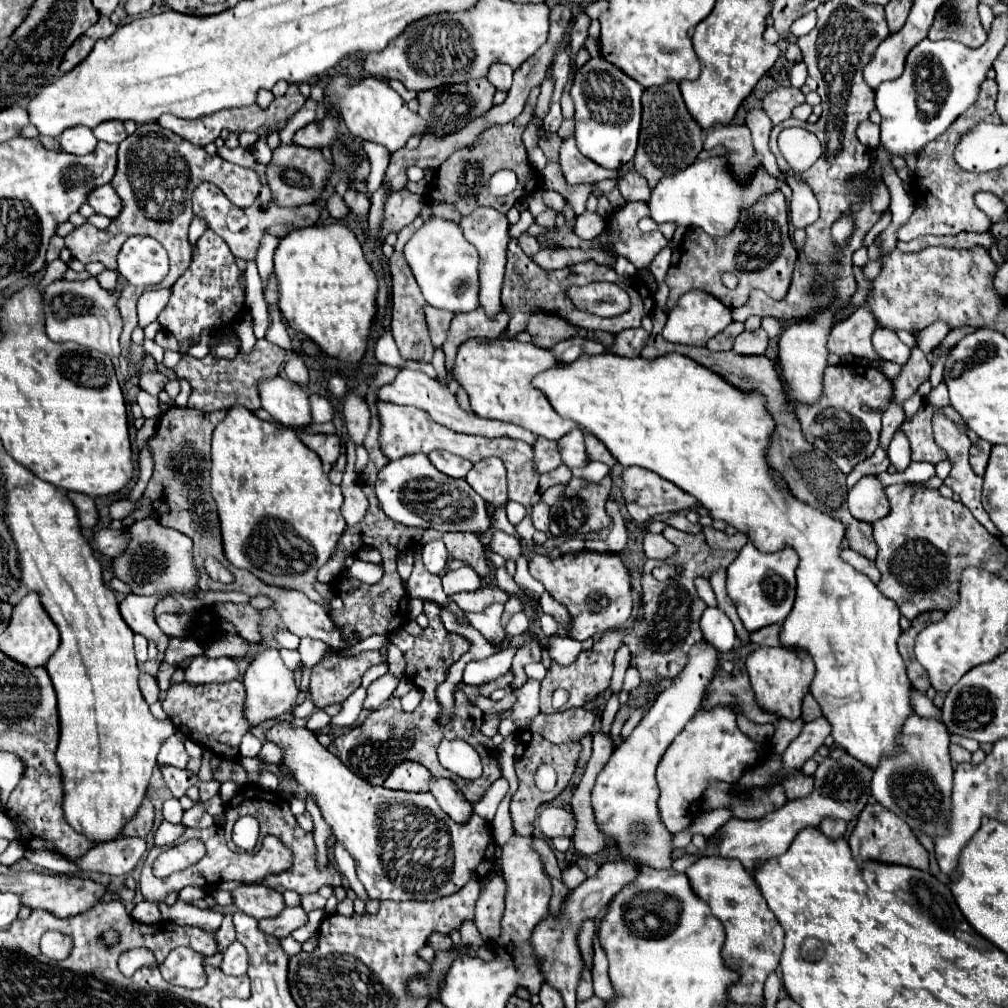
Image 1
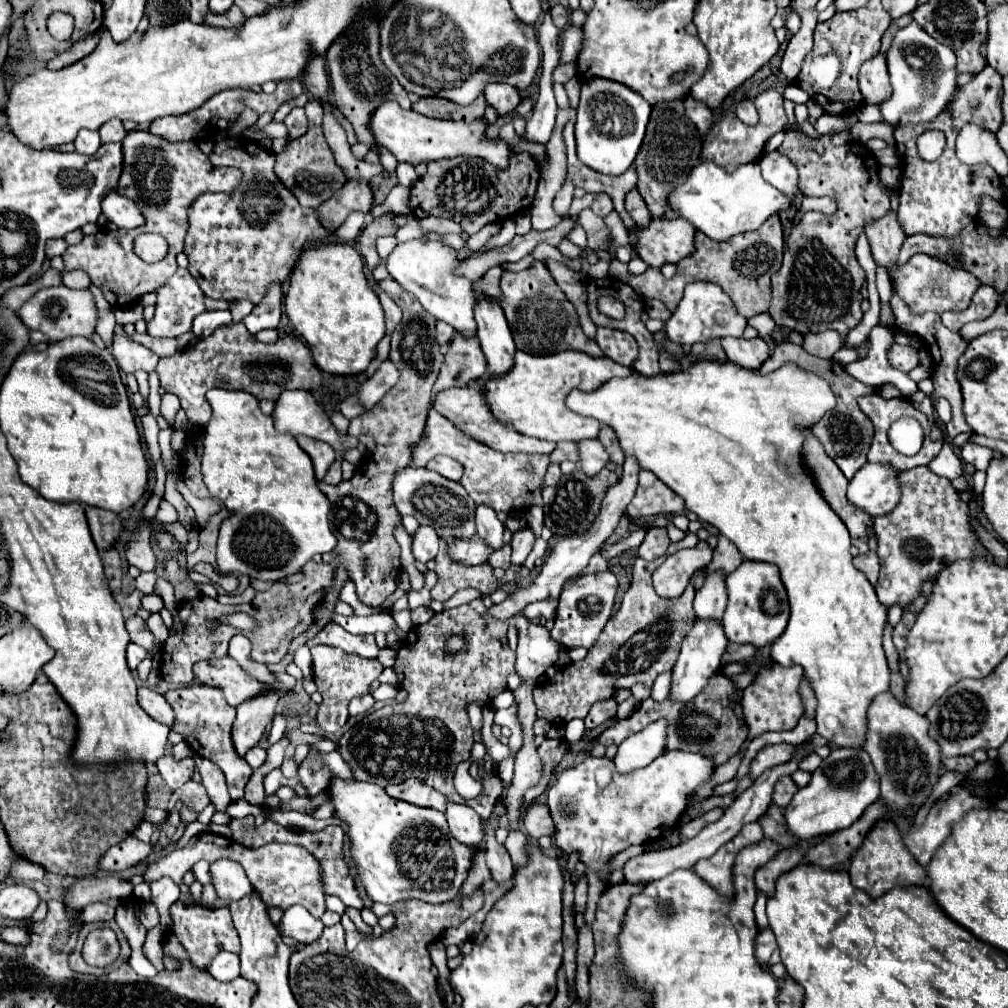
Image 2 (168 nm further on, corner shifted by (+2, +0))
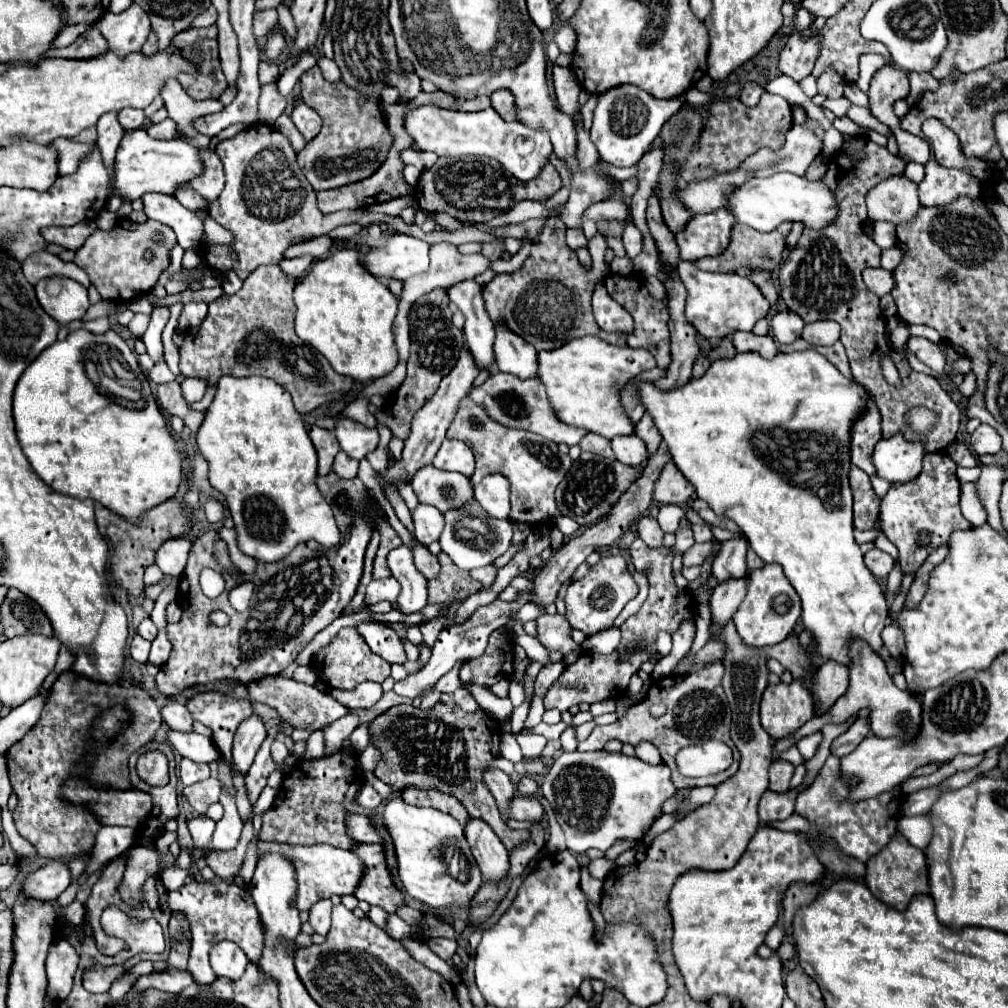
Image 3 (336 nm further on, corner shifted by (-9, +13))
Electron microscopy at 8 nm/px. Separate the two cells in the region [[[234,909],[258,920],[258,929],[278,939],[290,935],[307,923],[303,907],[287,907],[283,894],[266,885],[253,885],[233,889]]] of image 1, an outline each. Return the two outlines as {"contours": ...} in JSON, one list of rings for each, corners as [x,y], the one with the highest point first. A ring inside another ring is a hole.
{"contours":[[[[262,884],[233,889],[231,895],[234,909],[257,920],[280,916],[287,907],[282,893]]],[[[286,907],[280,916],[258,920],[258,929],[265,935],[274,935],[280,939],[304,926],[307,919],[307,911],[303,907]]]]}

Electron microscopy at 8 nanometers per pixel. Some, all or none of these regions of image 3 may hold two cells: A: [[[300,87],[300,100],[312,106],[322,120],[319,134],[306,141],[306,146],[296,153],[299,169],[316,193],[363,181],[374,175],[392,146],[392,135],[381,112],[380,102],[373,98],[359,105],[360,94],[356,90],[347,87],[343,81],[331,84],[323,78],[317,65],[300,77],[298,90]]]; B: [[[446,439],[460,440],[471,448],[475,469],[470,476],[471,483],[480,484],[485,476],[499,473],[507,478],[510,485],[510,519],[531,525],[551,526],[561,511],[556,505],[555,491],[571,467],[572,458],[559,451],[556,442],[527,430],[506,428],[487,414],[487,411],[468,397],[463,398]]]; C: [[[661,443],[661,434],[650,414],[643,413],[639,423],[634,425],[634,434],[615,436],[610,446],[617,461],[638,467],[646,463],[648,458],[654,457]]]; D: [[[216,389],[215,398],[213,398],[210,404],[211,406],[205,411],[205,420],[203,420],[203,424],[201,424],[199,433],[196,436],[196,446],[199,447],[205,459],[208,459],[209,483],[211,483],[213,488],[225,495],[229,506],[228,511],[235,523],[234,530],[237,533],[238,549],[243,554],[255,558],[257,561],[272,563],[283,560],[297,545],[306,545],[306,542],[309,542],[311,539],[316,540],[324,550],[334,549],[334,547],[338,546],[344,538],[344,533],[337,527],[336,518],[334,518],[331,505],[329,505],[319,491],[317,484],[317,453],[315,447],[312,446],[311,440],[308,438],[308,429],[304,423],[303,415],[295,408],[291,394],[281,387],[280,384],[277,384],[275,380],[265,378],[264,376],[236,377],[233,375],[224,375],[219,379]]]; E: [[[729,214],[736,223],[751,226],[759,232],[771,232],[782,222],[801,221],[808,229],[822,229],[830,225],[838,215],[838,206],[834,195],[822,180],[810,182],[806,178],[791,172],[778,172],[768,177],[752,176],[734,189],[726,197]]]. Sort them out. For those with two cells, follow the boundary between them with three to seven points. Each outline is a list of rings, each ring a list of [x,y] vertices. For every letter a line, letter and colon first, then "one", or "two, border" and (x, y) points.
A: one
B: one
C: two, border (634, 432), (643, 442), (648, 457)
D: one
E: one

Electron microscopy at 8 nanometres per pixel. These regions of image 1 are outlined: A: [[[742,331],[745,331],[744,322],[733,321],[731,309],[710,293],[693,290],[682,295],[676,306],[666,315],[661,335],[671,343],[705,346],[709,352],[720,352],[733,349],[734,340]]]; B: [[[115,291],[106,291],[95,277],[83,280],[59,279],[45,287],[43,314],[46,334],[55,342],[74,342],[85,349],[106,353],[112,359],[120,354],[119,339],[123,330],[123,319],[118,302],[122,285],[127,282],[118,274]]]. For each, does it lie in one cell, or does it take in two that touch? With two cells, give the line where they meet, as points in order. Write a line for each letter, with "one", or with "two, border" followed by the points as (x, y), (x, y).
A: two, border (732, 322), (714, 334), (705, 343), (705, 346)
B: one

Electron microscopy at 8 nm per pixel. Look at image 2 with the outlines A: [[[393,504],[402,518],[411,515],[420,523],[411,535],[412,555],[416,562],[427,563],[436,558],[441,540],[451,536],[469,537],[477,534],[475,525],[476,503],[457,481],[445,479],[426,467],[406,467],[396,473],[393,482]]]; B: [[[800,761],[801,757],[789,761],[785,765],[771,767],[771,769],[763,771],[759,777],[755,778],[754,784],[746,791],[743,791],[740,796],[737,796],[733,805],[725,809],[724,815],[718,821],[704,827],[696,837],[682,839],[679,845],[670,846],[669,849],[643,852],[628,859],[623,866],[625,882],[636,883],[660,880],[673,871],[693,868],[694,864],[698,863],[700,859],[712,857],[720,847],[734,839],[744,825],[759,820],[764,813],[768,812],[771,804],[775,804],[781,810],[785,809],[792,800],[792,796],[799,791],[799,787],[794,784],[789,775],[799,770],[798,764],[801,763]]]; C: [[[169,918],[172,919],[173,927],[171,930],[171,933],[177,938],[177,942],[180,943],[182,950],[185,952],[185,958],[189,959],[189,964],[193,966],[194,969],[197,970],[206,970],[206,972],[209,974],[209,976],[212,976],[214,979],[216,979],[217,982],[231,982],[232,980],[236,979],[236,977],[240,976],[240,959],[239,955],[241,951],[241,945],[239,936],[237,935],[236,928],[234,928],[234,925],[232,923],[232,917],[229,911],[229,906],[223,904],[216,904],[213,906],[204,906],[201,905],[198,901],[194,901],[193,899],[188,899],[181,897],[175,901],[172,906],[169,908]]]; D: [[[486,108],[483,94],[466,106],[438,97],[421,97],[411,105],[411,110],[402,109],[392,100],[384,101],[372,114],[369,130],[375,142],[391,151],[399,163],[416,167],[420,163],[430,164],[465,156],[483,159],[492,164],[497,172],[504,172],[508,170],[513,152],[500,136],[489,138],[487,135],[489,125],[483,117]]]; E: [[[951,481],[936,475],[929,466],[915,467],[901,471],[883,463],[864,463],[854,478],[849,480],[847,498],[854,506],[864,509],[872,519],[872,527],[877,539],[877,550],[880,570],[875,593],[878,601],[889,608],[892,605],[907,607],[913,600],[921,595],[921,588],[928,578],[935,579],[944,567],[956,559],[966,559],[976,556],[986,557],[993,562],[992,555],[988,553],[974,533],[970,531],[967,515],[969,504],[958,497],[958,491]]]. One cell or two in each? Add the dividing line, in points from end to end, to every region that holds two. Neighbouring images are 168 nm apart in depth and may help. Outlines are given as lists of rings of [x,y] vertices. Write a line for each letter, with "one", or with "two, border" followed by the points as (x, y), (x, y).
A: two, border (420, 525), (426, 524), (430, 526), (441, 539)
B: two, border (788, 776), (783, 774), (775, 782), (771, 793), (771, 803)
C: two, border (237, 954), (228, 950), (222, 950), (204, 969)
D: two, border (410, 110), (429, 115), (433, 118), (458, 121), (469, 121), (479, 116), (482, 117)
E: two, border (900, 472), (898, 475), (900, 497), (895, 507), (872, 519)

